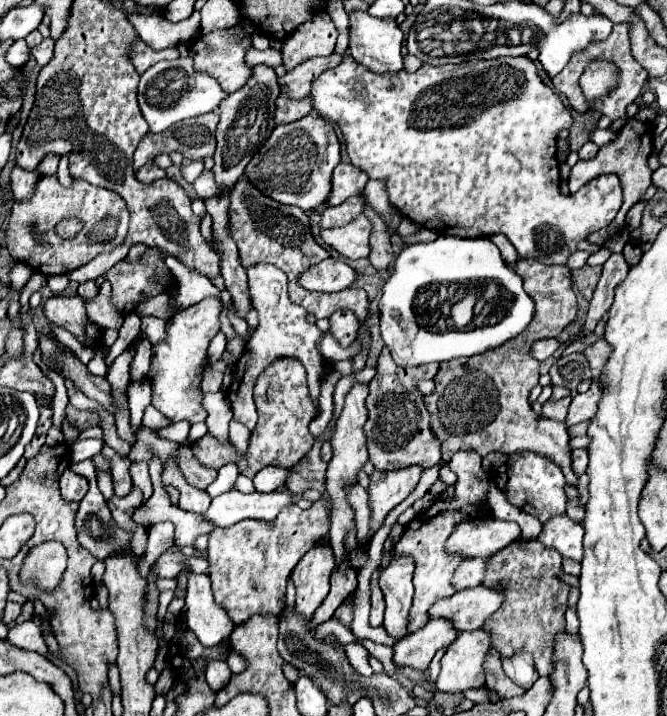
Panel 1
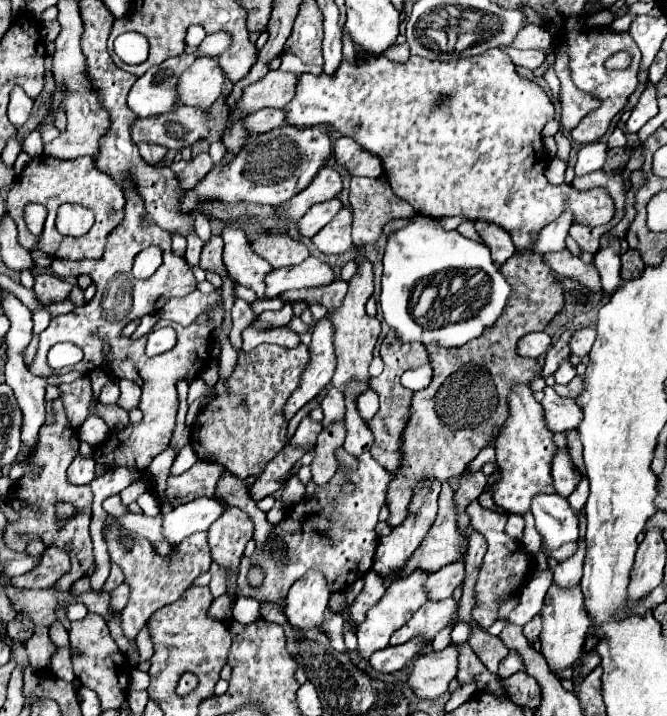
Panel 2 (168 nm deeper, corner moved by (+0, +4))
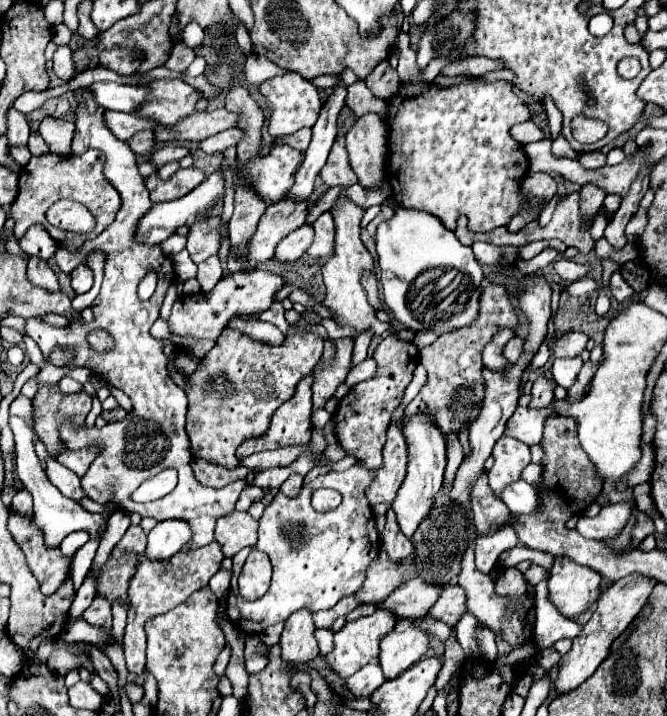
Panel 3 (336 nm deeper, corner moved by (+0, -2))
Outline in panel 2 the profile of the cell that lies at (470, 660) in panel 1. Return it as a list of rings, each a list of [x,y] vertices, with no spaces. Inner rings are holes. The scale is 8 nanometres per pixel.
[[[450,644],[440,652],[428,652],[414,660],[412,674],[408,678],[410,688],[418,698],[438,698],[448,690],[448,684],[458,674],[458,646]]]

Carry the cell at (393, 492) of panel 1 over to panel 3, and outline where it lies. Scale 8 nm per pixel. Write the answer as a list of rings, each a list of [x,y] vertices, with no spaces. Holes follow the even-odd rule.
[[[356,462],[350,470],[330,472],[318,476],[316,480],[304,484],[298,496],[288,498],[278,492],[272,502],[266,506],[260,526],[258,526],[258,542],[256,548],[270,556],[274,566],[270,590],[254,602],[246,602],[238,594],[236,580],[240,576],[242,564],[250,552],[244,548],[238,552],[232,562],[232,584],[226,598],[226,616],[248,636],[262,634],[268,626],[284,622],[290,614],[300,608],[310,612],[332,608],[342,596],[354,594],[358,586],[362,586],[366,576],[366,566],[374,556],[378,556],[380,540],[374,526],[374,514],[370,504],[366,502],[364,490],[370,486],[372,470],[366,470],[362,462]],[[318,488],[334,488],[342,494],[342,502],[338,508],[328,512],[316,512],[312,508],[312,492]]]

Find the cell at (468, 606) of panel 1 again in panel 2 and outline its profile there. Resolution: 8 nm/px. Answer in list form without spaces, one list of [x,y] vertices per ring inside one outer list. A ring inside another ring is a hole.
[[[446,598],[438,602],[428,600],[422,608],[418,608],[418,612],[414,612],[408,624],[404,624],[398,632],[392,634],[390,644],[398,646],[414,636],[432,640],[440,630],[458,622],[458,610],[460,610],[460,602],[456,602],[454,598]]]

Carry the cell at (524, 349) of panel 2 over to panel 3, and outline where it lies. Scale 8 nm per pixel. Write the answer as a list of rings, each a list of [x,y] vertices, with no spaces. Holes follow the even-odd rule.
[[[514,336],[512,340],[508,340],[508,344],[504,346],[504,358],[508,362],[516,362],[522,354],[522,338],[520,336]]]

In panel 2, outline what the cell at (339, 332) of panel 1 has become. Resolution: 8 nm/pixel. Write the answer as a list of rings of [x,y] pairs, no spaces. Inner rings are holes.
[[[324,316],[314,324],[312,348],[310,348],[310,368],[302,376],[302,384],[294,396],[286,402],[286,418],[290,420],[308,400],[312,400],[326,384],[330,384],[336,370],[336,352],[334,352],[334,326],[330,316]]]

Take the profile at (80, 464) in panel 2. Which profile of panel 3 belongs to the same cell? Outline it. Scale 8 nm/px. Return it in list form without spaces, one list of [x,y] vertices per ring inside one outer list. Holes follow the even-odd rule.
[[[90,446],[84,450],[62,450],[60,454],[56,454],[56,462],[60,462],[68,470],[72,470],[76,476],[80,476],[82,472],[86,472],[90,468],[90,464],[98,456],[98,452],[100,452],[98,446]]]

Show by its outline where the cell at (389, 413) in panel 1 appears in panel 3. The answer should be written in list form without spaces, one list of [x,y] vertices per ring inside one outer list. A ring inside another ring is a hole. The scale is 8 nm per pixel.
[[[388,336],[378,344],[372,358],[378,366],[376,374],[370,380],[350,388],[350,392],[338,402],[332,422],[344,452],[364,462],[368,470],[378,470],[378,466],[382,466],[382,446],[386,442],[390,416],[400,406],[400,398],[412,380],[414,368],[418,364],[418,348],[412,342],[402,342],[398,336]]]

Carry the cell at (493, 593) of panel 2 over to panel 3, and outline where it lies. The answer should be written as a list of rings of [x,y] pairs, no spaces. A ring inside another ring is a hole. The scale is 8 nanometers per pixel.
[[[444,586],[438,596],[438,602],[428,612],[434,620],[442,620],[448,626],[454,626],[466,614],[466,594],[460,586]]]

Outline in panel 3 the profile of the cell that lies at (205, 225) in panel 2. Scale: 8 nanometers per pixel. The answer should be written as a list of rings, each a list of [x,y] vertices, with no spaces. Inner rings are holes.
[[[218,256],[208,258],[206,262],[198,264],[198,274],[196,274],[202,290],[212,290],[216,286],[216,282],[222,278],[222,266]]]

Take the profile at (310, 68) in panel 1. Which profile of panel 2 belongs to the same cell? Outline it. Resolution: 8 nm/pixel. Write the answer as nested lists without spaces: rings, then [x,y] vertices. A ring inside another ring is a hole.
[[[270,70],[262,80],[244,88],[244,94],[238,102],[238,112],[232,120],[240,120],[246,114],[252,114],[260,108],[284,108],[296,92],[298,74],[284,70]]]

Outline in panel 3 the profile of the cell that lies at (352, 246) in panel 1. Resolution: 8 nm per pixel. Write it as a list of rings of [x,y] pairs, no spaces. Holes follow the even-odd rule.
[[[324,212],[314,224],[314,240],[306,250],[314,258],[328,258],[334,248],[334,220],[330,212]]]

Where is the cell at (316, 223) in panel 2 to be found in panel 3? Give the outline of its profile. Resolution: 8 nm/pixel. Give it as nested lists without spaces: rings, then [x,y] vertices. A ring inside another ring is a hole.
[[[300,226],[298,230],[294,230],[292,234],[288,234],[278,246],[276,246],[276,252],[274,252],[274,260],[276,262],[294,262],[298,260],[306,248],[310,246],[314,238],[314,230],[312,226]]]

